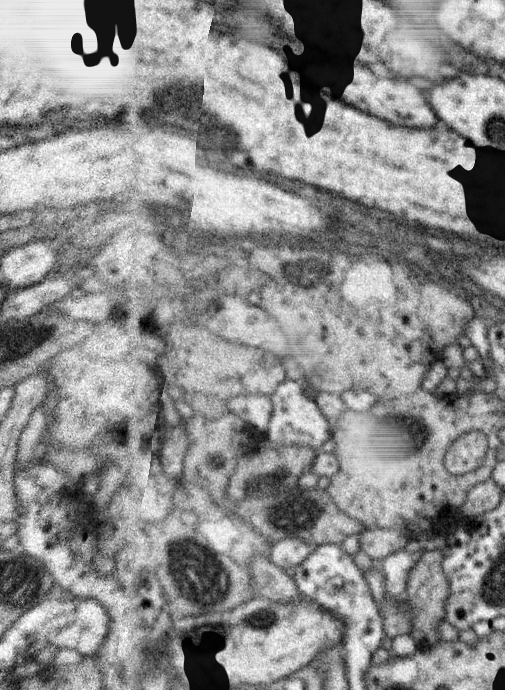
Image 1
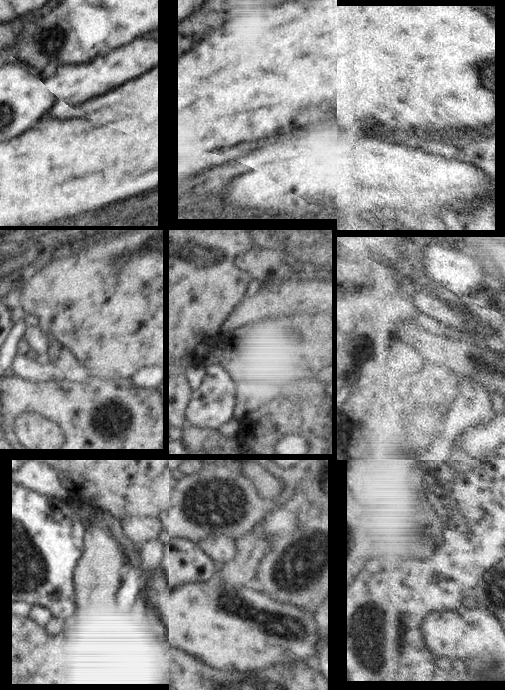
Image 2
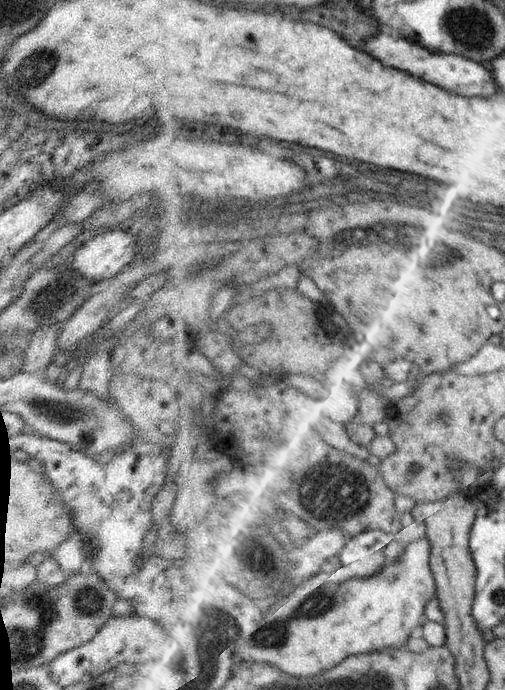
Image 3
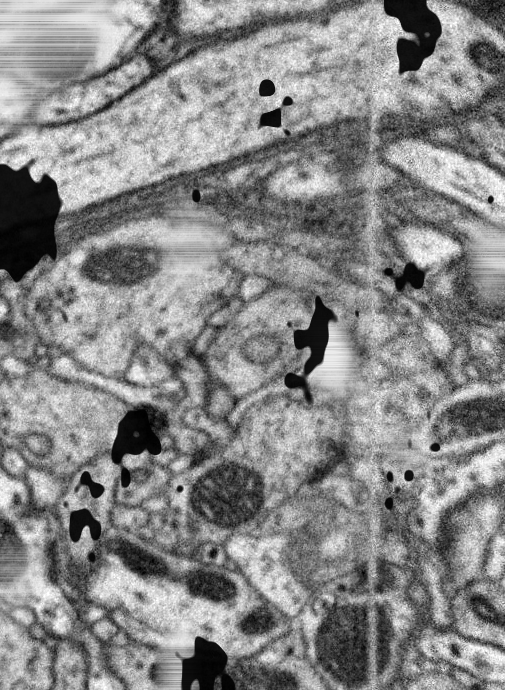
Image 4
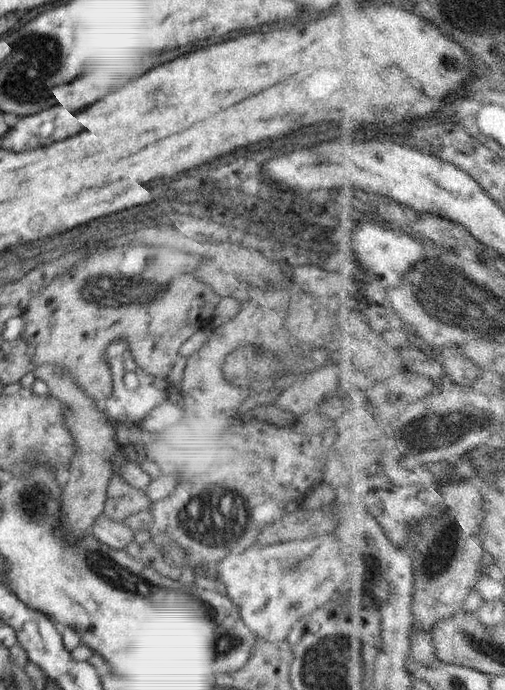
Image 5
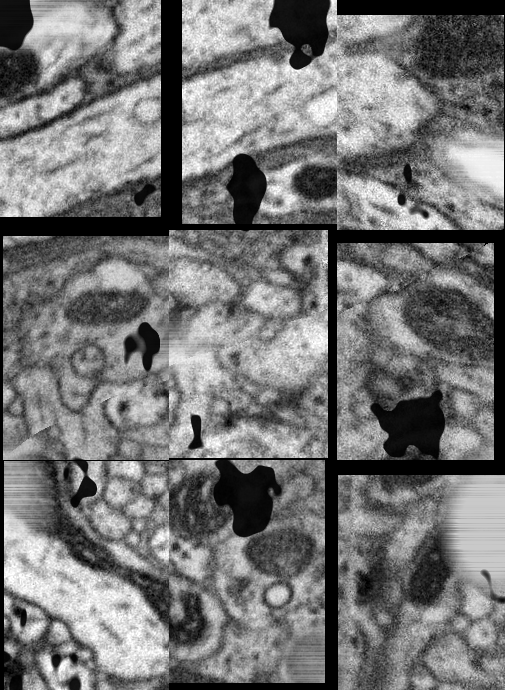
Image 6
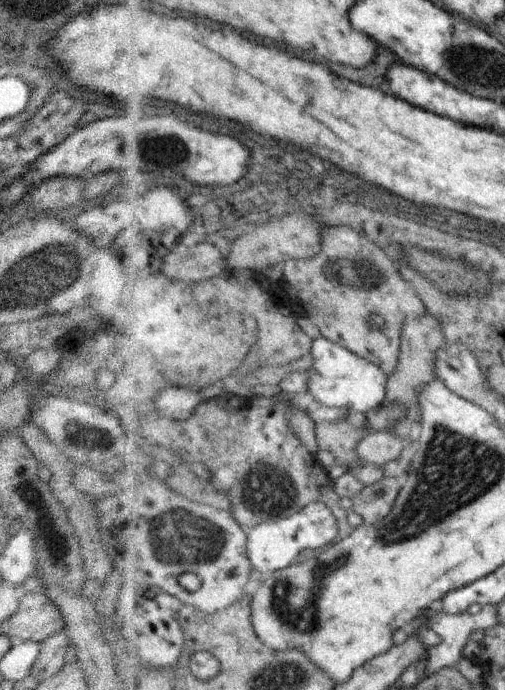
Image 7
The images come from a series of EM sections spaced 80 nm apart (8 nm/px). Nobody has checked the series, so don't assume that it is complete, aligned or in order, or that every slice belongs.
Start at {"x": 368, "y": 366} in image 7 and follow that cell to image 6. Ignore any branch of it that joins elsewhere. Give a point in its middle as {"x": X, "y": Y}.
{"x": 142, "y": 395}

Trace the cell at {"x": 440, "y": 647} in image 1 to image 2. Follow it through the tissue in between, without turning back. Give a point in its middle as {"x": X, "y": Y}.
{"x": 38, "y": 670}

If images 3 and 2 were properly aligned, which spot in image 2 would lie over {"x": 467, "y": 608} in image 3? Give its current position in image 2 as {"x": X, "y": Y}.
{"x": 89, "y": 603}

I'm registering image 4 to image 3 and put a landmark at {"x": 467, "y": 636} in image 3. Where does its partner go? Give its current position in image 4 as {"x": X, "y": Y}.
{"x": 72, "y": 633}

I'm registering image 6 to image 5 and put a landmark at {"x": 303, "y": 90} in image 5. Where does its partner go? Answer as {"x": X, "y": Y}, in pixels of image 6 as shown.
{"x": 306, "y": 111}

